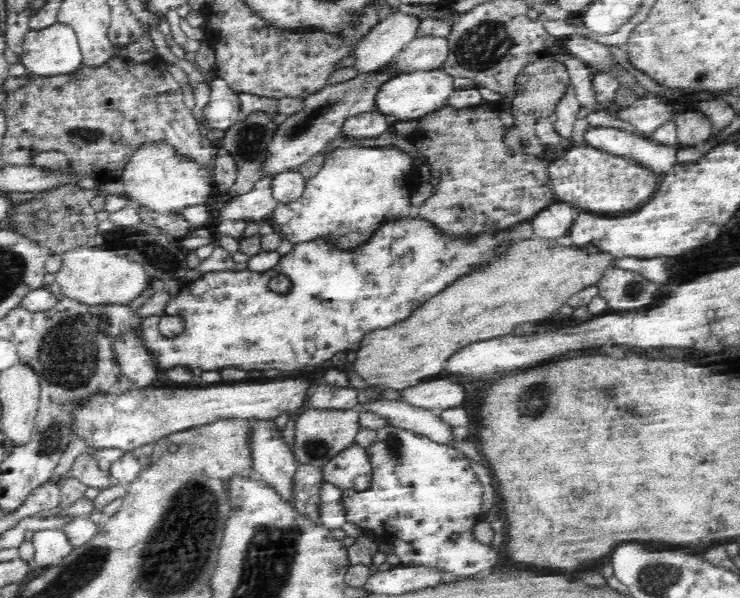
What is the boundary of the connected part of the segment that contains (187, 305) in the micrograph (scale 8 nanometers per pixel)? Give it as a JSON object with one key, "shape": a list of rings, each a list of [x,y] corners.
{"shape":[[[402,220],[398,224],[388,224],[366,248],[346,256],[338,250],[331,250],[323,242],[295,244],[292,252],[281,257],[268,272],[248,269],[206,272],[196,282],[182,283],[179,293],[170,299],[164,312],[184,320],[180,334],[164,336],[160,332],[162,313],[142,319],[139,331],[158,374],[178,366],[212,372],[234,366],[242,370],[290,370],[318,364],[330,360],[330,356],[337,352],[356,350],[362,334],[404,320],[418,305],[434,296],[434,292],[440,292],[444,284],[450,284],[450,280],[456,280],[478,263],[500,254],[502,249],[497,246],[500,238],[501,234],[484,234],[472,242],[456,240],[462,244],[446,244],[444,240],[438,240],[426,224],[418,224],[418,220]]]}

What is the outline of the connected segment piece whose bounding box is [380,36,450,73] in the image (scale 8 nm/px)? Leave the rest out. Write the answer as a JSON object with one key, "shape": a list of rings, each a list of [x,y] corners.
{"shape":[[[423,36],[423,37],[418,37],[414,42],[410,42],[400,54],[388,64],[388,66],[384,66],[384,68],[380,69],[385,69],[386,67],[395,67],[398,65],[400,69],[402,69],[402,72],[412,72],[412,71],[421,71],[422,69],[433,69],[433,68],[440,68],[444,62],[446,62],[447,56],[450,54],[450,43],[448,40],[448,36]]]}

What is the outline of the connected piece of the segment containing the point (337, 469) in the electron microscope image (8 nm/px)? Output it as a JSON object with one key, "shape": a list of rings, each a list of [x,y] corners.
{"shape":[[[357,443],[346,445],[323,466],[326,483],[336,488],[353,488],[362,492],[370,488],[371,466],[365,448]]]}

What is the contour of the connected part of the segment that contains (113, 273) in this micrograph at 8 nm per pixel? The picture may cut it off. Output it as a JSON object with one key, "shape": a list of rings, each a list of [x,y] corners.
{"shape":[[[96,246],[71,248],[61,257],[62,264],[54,273],[60,294],[88,306],[129,306],[142,296],[151,280],[140,264]]]}

